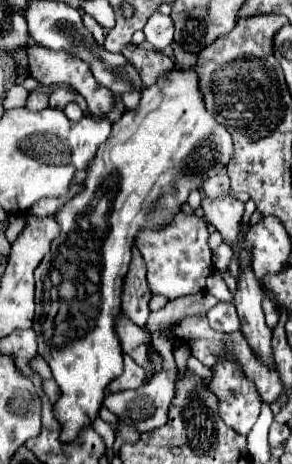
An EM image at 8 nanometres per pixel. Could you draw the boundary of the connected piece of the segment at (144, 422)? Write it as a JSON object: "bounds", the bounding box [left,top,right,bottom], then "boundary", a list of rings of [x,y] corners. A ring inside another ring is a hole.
{"bounds":[103,329,177,431],"boundary":[[[159,329],[151,335],[151,345],[163,359],[163,371],[153,375],[153,379],[147,385],[141,385],[139,389],[111,393],[103,401],[111,413],[115,413],[121,421],[125,421],[129,425],[135,425],[139,431],[153,431],[167,423],[167,413],[169,413],[169,405],[175,397],[175,381],[177,381],[177,365],[173,359],[173,339],[169,339],[169,335],[171,335],[171,329]]]}

